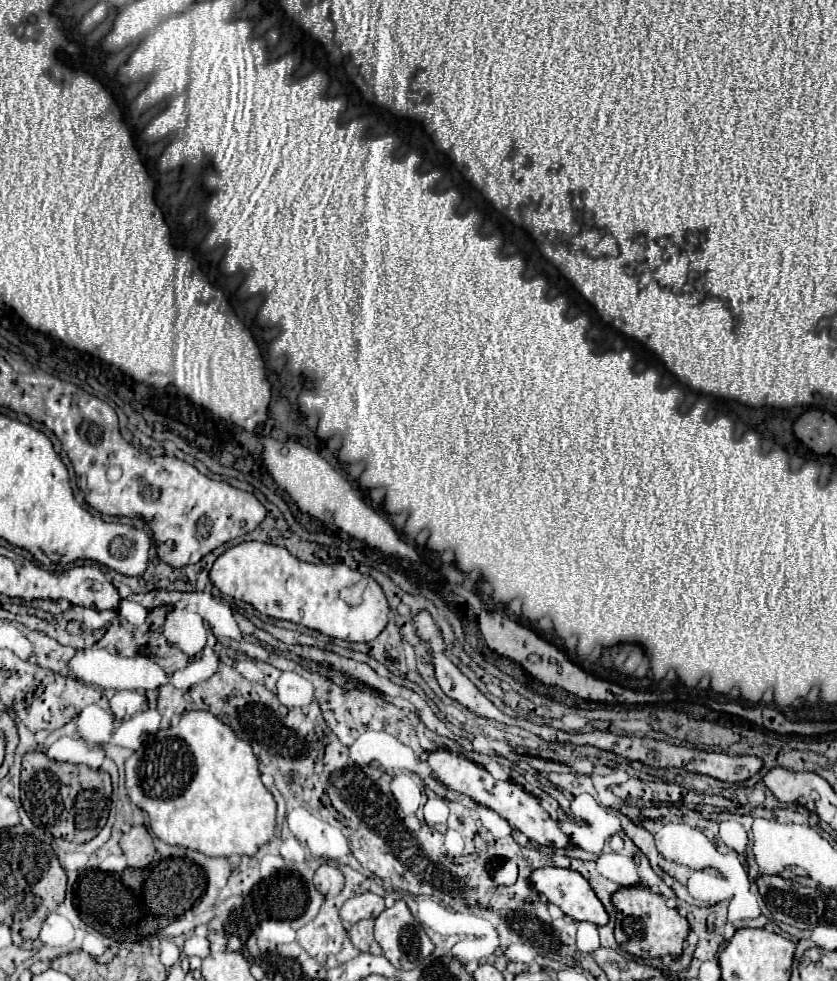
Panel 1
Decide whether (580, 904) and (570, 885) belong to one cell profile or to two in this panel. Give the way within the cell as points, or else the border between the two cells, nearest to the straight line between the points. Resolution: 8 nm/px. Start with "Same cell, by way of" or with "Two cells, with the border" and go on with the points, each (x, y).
Same cell, by way of (576, 895)

